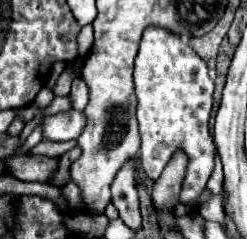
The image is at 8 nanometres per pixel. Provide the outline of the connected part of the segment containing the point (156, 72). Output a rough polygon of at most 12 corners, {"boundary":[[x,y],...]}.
{"boundary":[[150,26],[134,86],[142,168],[188,156],[178,202],[214,170],[214,82],[180,36]]}

